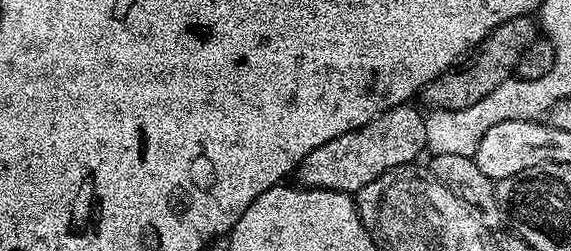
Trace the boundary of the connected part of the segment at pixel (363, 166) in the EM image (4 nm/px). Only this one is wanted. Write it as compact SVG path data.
M416 105L384 111L374 121L342 133L342 137L334 137L334 141L326 141L326 145L318 145L318 149L306 153L298 168L299 182L319 191L359 193L370 181L382 177L382 173L417 162L419 155L425 154L428 142L425 112L412 106Z

